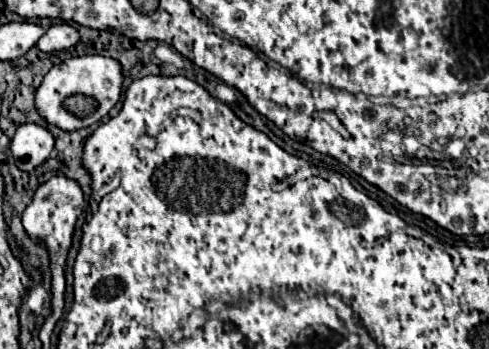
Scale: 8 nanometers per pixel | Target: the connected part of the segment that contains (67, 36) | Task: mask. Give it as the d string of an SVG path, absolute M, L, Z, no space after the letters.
M61 22L61 24L53 24L37 42L37 48L41 52L57 52L57 50L65 50L65 48L71 48L79 42L79 32Z

